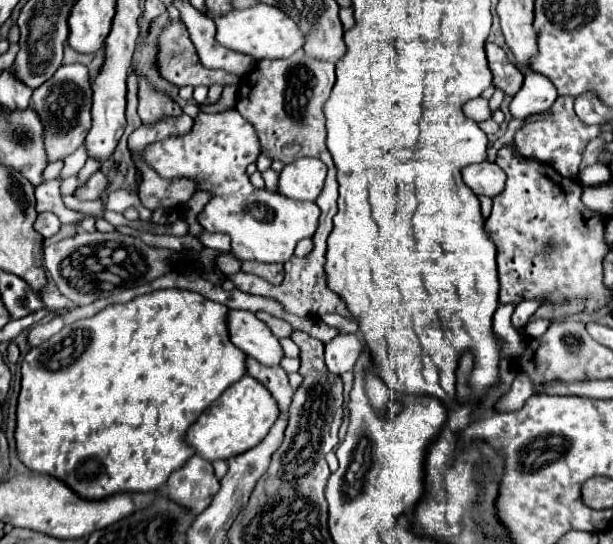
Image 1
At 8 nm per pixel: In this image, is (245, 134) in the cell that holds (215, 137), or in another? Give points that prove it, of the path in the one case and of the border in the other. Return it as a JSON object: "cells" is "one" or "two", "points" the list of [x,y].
{"cells":"one","points":[[215,126],[236,132]]}

